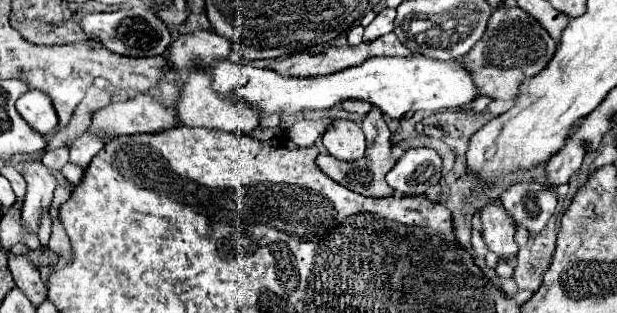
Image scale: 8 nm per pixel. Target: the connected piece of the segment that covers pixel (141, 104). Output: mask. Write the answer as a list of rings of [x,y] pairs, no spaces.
[[[135,94],[125,102],[113,102],[91,116],[91,134],[103,134],[103,140],[111,140],[123,134],[163,132],[175,124],[177,114],[165,110],[161,104],[151,102],[143,94]]]

